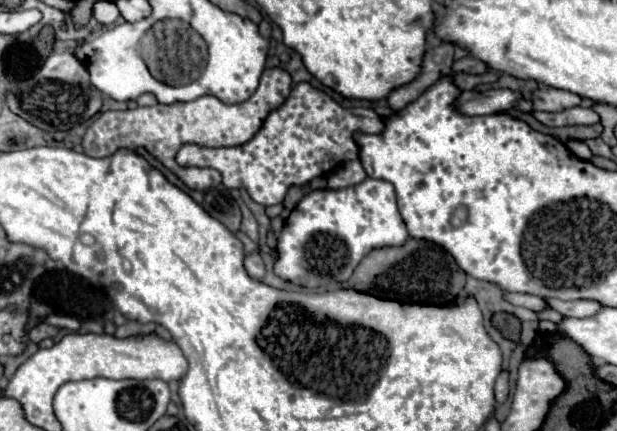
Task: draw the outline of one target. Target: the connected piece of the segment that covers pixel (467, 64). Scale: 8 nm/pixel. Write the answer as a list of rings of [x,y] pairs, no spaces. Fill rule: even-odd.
[[[465,56],[461,60],[455,60],[453,70],[455,72],[467,72],[467,74],[483,74],[483,72],[487,72],[487,66],[481,60],[477,60],[477,58]]]

